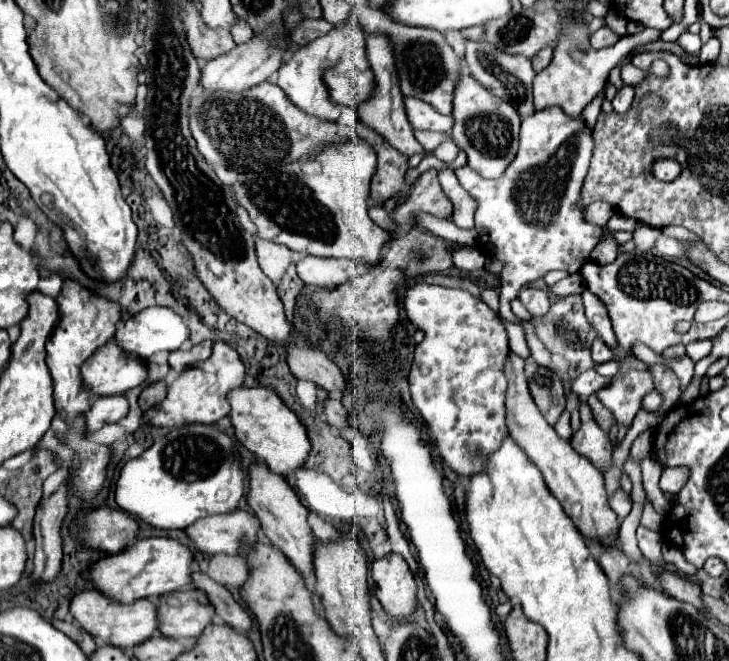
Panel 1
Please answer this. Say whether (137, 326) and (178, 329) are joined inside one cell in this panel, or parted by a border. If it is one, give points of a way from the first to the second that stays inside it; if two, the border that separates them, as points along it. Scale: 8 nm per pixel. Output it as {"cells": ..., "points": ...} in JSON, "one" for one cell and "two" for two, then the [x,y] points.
{"cells":"one","points":[[150,337]]}

